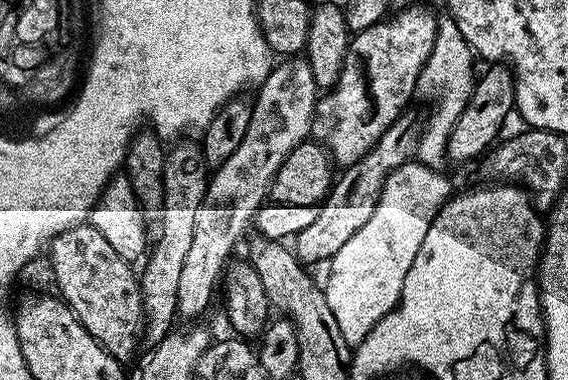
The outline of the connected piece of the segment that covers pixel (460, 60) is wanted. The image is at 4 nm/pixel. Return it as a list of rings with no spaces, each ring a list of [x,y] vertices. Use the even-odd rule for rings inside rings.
[[[452,18],[442,19],[437,26],[435,46],[417,79],[417,92],[425,95],[429,100],[437,100],[429,121],[427,119],[424,121],[421,140],[417,144],[415,153],[420,163],[428,164],[431,168],[440,169],[441,163],[446,163],[445,144],[449,141],[453,124],[459,118],[459,114],[463,114],[473,93],[475,83],[473,60],[475,61],[475,53],[463,38],[463,34],[459,32],[456,22]]]

